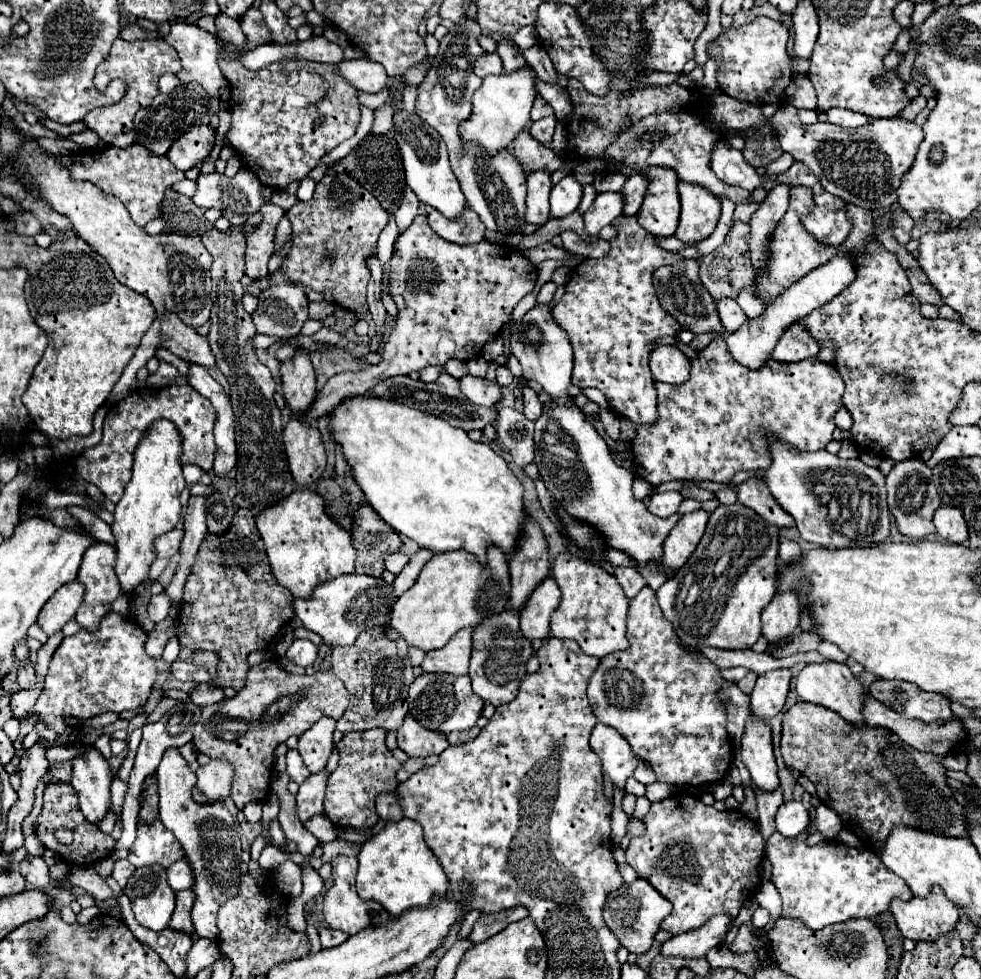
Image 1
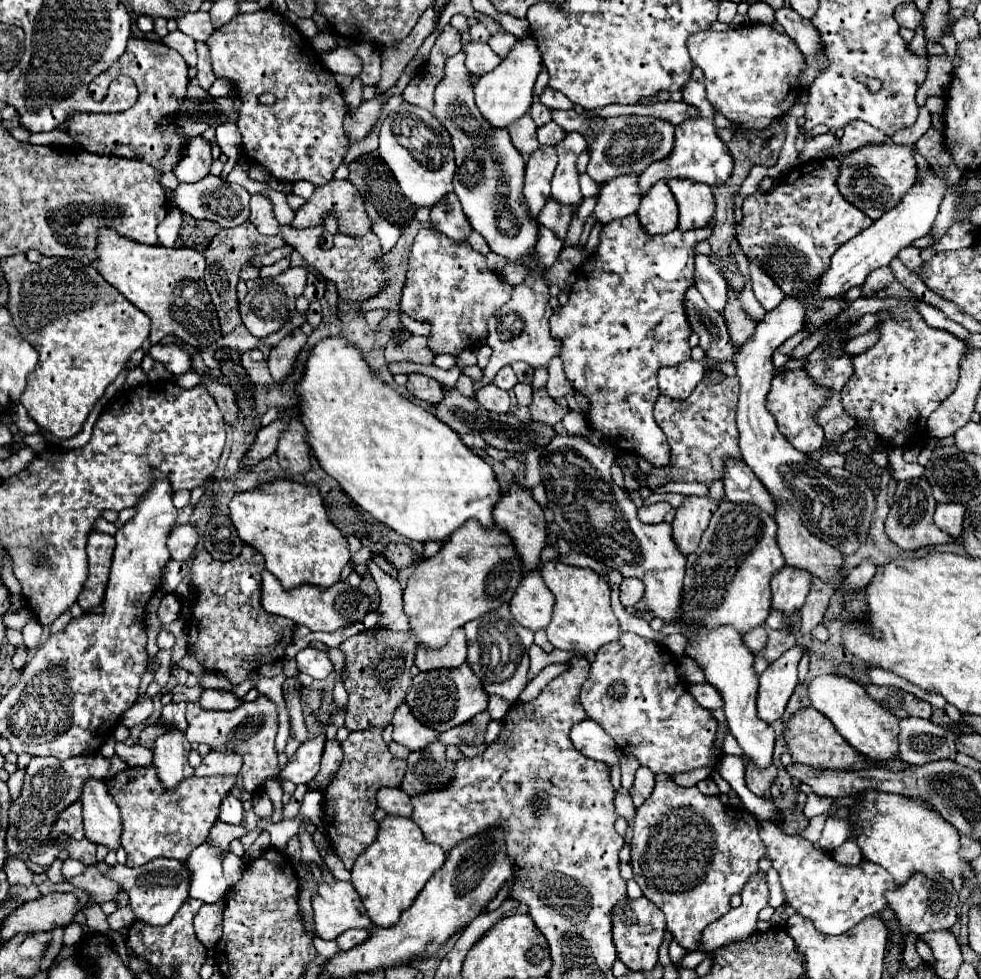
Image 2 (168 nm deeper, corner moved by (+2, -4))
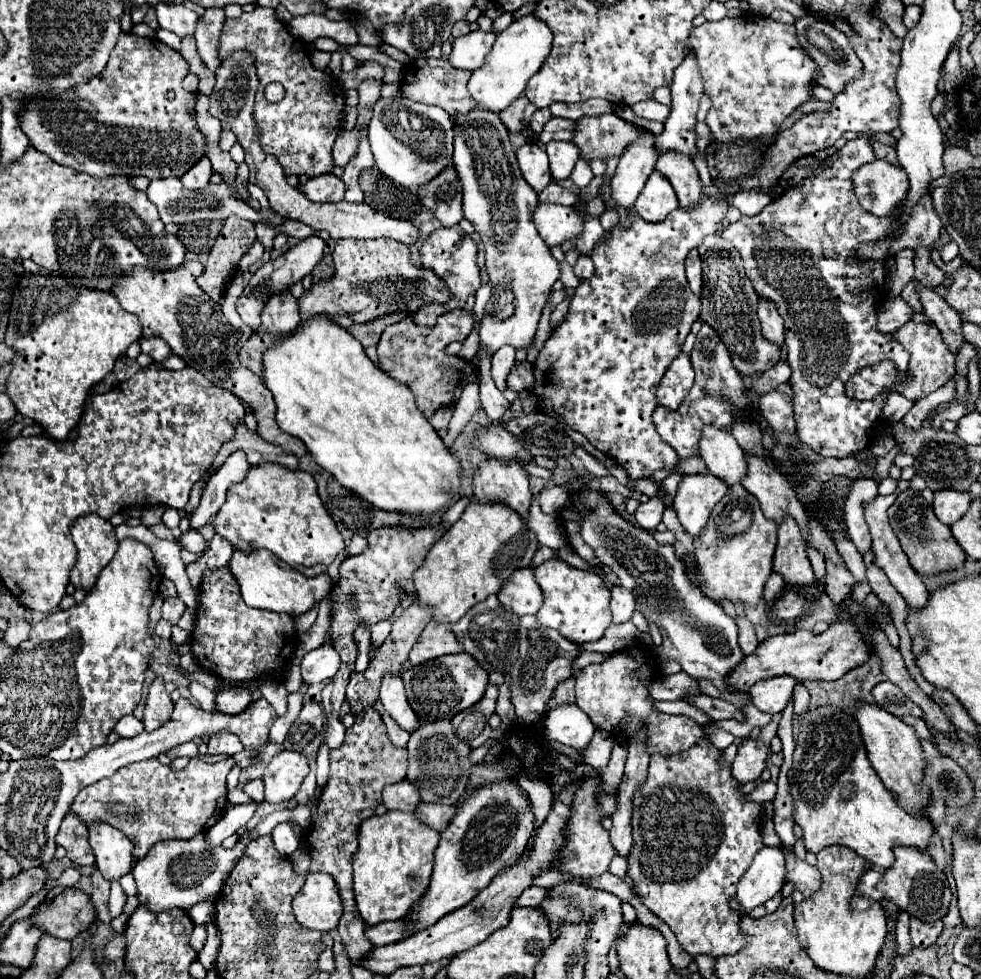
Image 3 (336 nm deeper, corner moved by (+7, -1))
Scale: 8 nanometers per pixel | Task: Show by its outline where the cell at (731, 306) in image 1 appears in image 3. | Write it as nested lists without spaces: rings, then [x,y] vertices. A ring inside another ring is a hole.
[[[693,248],[685,260],[685,272],[687,272],[687,280],[689,280],[689,286],[695,294],[701,294],[701,258],[699,258],[699,252],[697,248]]]

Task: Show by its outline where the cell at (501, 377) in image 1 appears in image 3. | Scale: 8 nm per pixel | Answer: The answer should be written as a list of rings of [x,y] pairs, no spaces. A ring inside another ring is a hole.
[[[501,346],[495,354],[493,354],[493,366],[491,366],[491,376],[497,384],[499,390],[505,388],[505,380],[507,380],[507,374],[509,370],[513,368],[515,364],[515,348],[513,346]]]

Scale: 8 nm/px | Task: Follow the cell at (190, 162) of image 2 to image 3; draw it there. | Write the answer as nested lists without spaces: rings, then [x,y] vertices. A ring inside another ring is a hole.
[[[203,158],[185,176],[181,176],[181,182],[189,190],[203,190],[211,182],[211,174],[213,174],[211,162],[209,162],[209,158]]]

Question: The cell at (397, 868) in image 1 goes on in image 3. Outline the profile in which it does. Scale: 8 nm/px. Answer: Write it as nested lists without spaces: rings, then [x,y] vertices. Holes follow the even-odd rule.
[[[385,812],[383,816],[371,816],[361,822],[357,840],[359,848],[353,854],[353,890],[361,918],[367,926],[405,918],[429,888],[433,872],[433,852],[439,842],[439,832],[421,822],[413,812]]]

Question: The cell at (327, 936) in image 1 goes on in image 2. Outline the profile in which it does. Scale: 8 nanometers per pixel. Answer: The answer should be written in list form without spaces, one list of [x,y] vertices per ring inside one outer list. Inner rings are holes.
[[[352,929],[352,931],[344,931],[344,933],[338,935],[334,941],[338,943],[338,947],[340,947],[342,951],[346,951],[346,949],[352,949],[354,945],[362,943],[362,941],[368,937],[368,933],[370,933],[370,931],[366,931],[366,929]]]

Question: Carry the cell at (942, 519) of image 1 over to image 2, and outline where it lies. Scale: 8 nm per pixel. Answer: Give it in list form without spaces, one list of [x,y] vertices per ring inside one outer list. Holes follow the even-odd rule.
[[[942,503],[936,507],[936,513],[934,513],[936,527],[954,539],[960,539],[960,535],[962,535],[962,519],[964,519],[964,507],[962,505]]]

